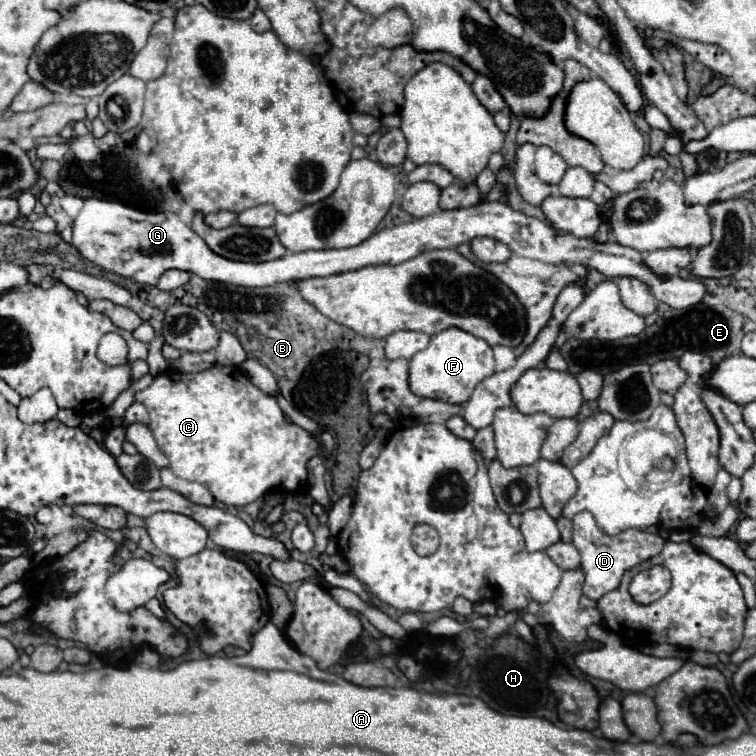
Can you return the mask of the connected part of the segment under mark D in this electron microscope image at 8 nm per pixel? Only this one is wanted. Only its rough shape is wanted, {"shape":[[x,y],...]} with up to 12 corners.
{"shape":[[590,512],[572,518],[584,594],[600,600],[630,568],[660,554],[644,530],[608,536]]}

